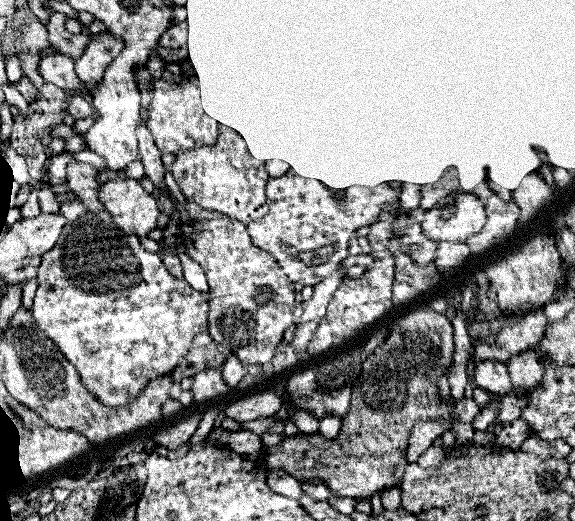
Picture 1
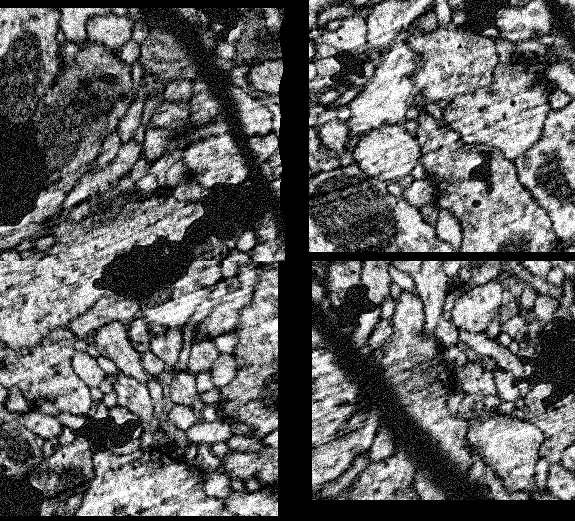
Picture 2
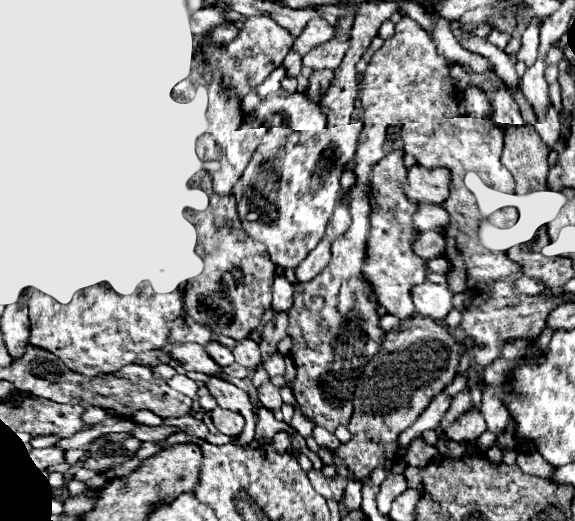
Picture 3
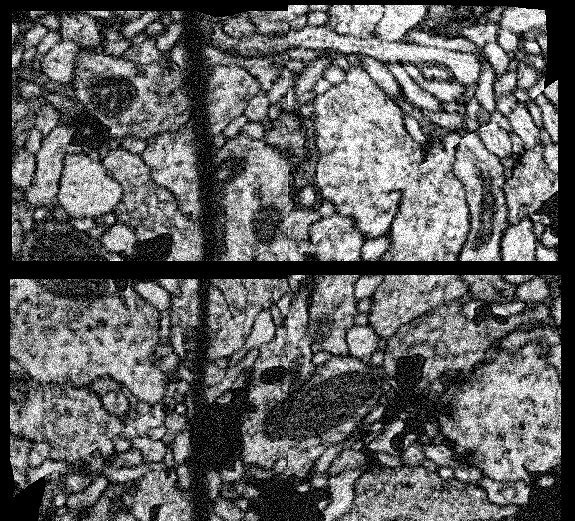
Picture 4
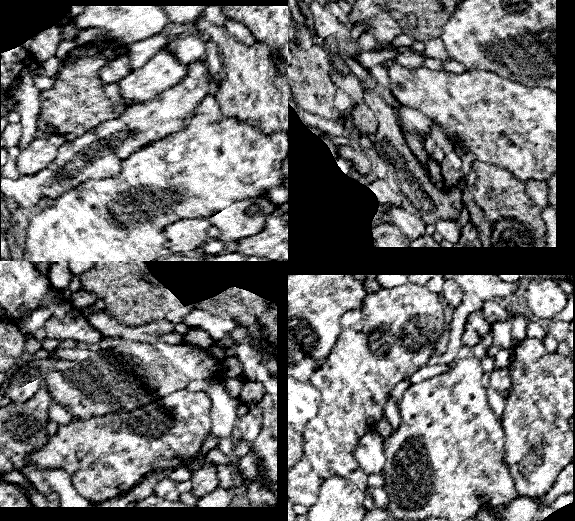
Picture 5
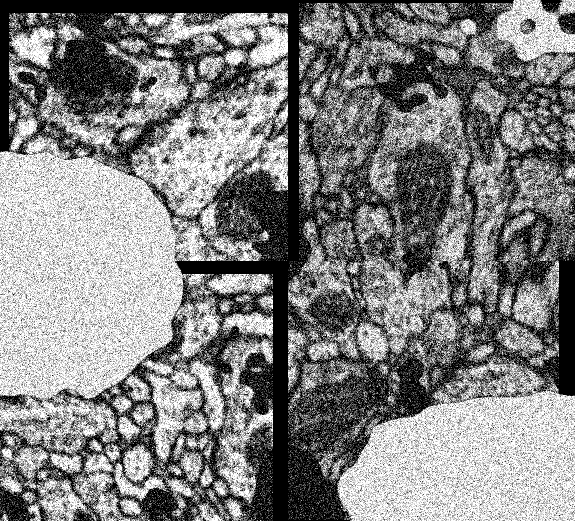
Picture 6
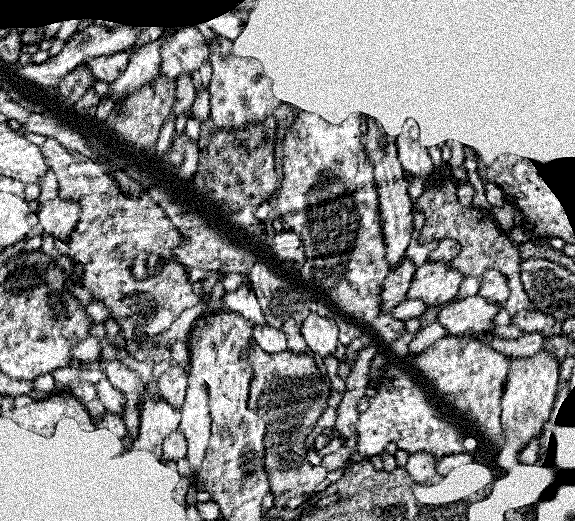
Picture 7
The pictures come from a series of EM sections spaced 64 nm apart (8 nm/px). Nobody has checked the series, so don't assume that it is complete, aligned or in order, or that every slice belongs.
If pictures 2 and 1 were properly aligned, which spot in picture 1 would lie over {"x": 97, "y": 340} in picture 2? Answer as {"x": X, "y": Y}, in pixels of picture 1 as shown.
{"x": 185, "y": 391}

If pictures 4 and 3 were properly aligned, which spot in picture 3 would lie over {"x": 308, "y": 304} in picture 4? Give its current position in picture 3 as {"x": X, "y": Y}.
{"x": 353, "y": 261}

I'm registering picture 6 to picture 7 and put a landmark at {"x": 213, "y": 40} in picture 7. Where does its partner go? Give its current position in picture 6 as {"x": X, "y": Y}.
{"x": 350, "y": 21}

